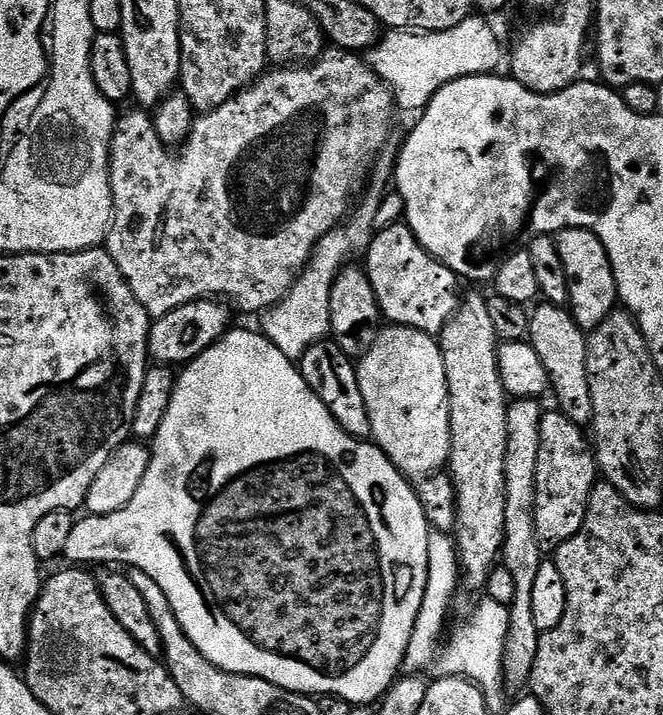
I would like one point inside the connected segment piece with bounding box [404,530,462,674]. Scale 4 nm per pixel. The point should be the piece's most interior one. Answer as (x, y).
(443, 564)

